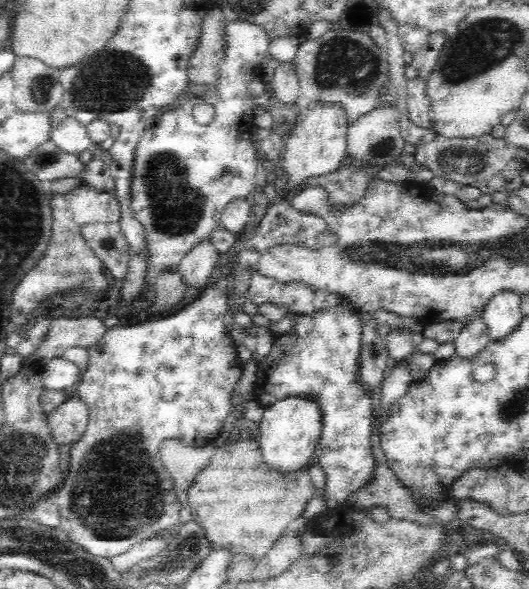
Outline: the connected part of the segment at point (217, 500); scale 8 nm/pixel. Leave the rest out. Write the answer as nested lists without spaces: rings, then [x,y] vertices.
[[[243,440],[225,448],[217,447],[215,456],[207,464],[205,470],[196,476],[195,482],[187,490],[186,504],[195,520],[205,533],[210,546],[210,552],[225,551],[231,554],[242,554],[258,559],[265,556],[274,542],[281,538],[288,529],[287,526],[297,520],[303,512],[308,498],[316,492],[309,471],[302,469],[293,472],[291,476],[277,476],[268,468],[263,468],[259,458],[259,448],[255,442]]]

